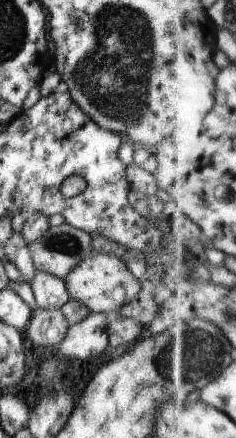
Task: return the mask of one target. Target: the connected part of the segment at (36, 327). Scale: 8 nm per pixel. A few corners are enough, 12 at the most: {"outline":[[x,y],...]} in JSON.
{"outline":[[37,308],[25,331],[35,345],[56,348],[69,325],[61,310]]}

